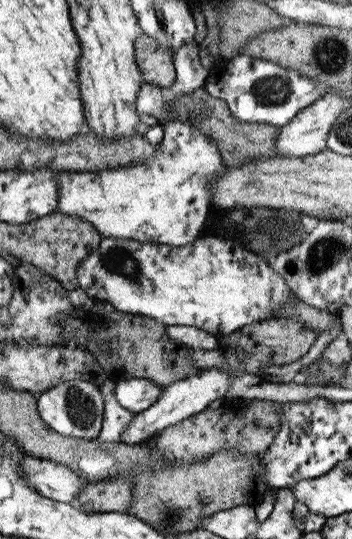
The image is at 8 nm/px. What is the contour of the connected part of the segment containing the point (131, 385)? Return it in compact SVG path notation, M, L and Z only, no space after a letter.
M144 378L118 380L114 395L124 409L137 414L154 405L162 395L163 388L152 380Z

